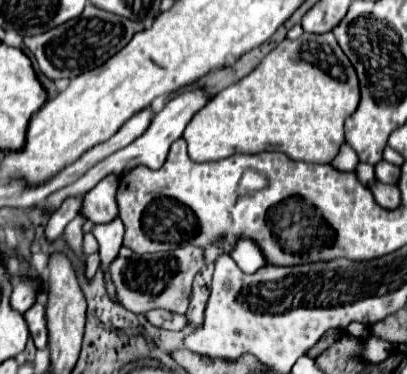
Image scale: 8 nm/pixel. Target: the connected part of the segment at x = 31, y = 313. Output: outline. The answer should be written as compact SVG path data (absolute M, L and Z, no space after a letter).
M38 302L38 304L34 304L34 306L24 314L24 320L26 320L28 328L30 328L30 336L32 336L32 340L34 340L34 344L36 344L38 350L42 350L42 348L48 346L48 332L46 332L44 308L46 308L46 306L44 306L42 302Z

